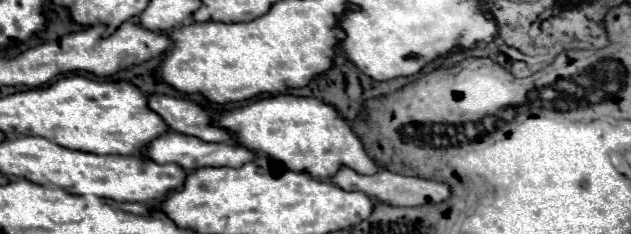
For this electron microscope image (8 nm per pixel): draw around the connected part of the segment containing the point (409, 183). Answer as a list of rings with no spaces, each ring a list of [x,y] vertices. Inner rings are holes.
[[[339,168],[339,172],[335,176],[329,178],[331,184],[343,188],[343,190],[357,190],[357,192],[365,192],[371,200],[375,202],[385,202],[391,206],[421,206],[421,204],[435,204],[441,202],[445,198],[449,198],[451,190],[447,184],[441,182],[431,182],[431,180],[421,180],[421,178],[409,178],[409,176],[401,176],[401,174],[393,174],[387,170],[381,170],[373,176],[361,176],[349,168]]]

